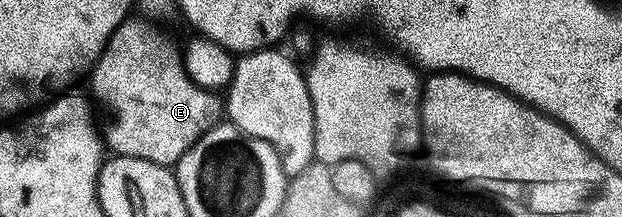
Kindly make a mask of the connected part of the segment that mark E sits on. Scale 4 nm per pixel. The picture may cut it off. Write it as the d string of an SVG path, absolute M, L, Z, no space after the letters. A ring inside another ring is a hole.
M128 18L121 21L117 30L113 30L113 34L107 39L102 54L89 69L89 77L91 76L89 96L101 117L102 139L114 155L141 158L161 167L171 168L179 163L183 155L211 127L224 119L225 104L214 91L202 88L191 81L183 66L180 45L175 45L159 29L162 27L154 19L138 19Z

